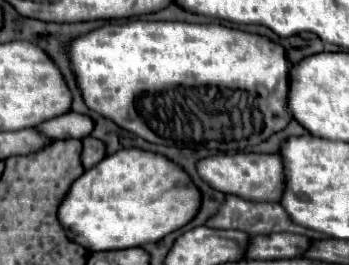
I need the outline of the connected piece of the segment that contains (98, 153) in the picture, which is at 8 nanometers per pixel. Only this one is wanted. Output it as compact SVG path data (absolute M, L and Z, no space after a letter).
M94 136L82 138L82 166L84 170L90 170L106 156L106 144Z

